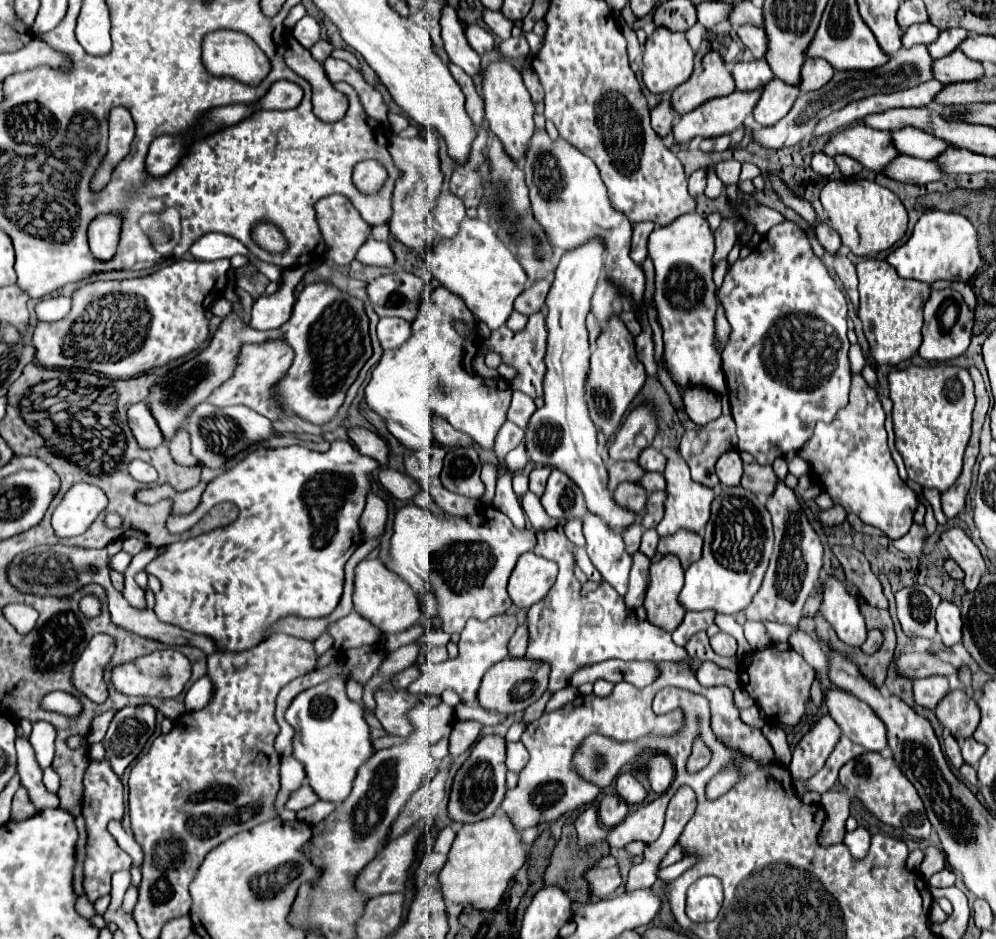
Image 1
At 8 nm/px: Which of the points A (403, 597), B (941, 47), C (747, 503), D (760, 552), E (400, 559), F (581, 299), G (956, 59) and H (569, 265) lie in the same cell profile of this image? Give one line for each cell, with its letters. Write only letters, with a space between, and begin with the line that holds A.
A
B
C D
E
F H
G

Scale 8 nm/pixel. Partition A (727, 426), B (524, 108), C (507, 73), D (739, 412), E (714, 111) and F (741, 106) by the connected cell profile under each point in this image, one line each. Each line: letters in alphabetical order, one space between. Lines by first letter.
A
B C
D
E F

